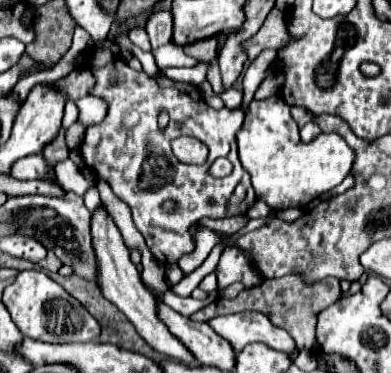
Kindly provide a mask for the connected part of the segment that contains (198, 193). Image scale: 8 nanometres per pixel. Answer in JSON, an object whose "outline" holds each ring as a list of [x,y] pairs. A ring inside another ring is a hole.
{"outline":[[[121,59],[111,61],[107,67],[103,67],[99,71],[93,71],[93,75],[97,77],[97,85],[93,89],[93,95],[107,99],[109,111],[107,111],[107,117],[99,125],[91,125],[85,133],[85,139],[83,139],[83,145],[81,145],[85,165],[91,167],[97,173],[97,177],[105,179],[111,185],[113,193],[131,207],[133,221],[135,221],[137,229],[141,231],[141,235],[145,237],[151,253],[155,255],[155,259],[161,265],[165,265],[165,267],[175,265],[175,263],[179,263],[179,259],[183,255],[189,255],[189,253],[195,251],[195,241],[189,233],[189,227],[199,223],[203,217],[219,219],[219,217],[243,215],[253,207],[257,197],[255,197],[255,191],[251,187],[249,173],[241,167],[239,157],[237,157],[237,131],[241,129],[243,119],[245,119],[243,109],[235,109],[235,111],[231,111],[231,115],[229,115],[229,111],[215,111],[215,109],[207,107],[207,103],[201,99],[201,91],[195,85],[175,83],[175,81],[167,79],[163,73],[157,75],[157,77],[149,77],[143,71],[137,73]],[[161,111],[167,111],[169,117],[171,117],[165,131],[157,129],[157,117],[159,117]],[[181,135],[191,135],[191,137],[195,137],[195,139],[199,139],[201,143],[207,145],[209,157],[203,165],[181,163],[173,155],[171,139],[181,137]],[[217,157],[227,157],[233,163],[233,173],[229,177],[213,179],[213,177],[207,175],[207,167]],[[165,199],[175,199],[177,209],[173,213],[163,213],[161,211],[159,205]],[[209,199],[213,199],[215,203],[209,205]]]}

